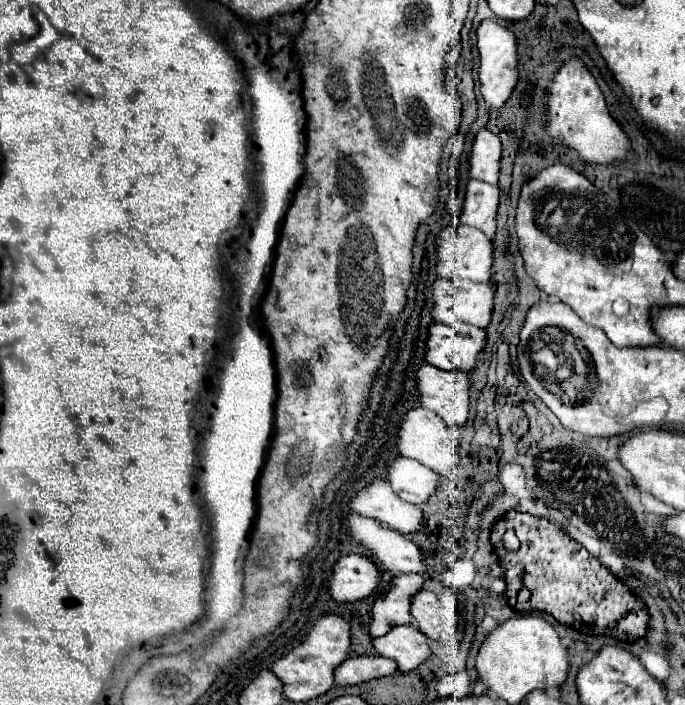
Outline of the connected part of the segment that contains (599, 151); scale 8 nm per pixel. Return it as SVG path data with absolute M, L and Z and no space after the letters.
M569 59L555 73L555 79L549 89L549 113L545 129L555 139L555 143L577 151L585 161L617 163L629 155L631 145L627 135L609 115L603 93L599 91L593 75L579 59Z

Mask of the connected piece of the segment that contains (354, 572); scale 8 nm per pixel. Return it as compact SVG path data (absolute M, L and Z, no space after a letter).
M347 555L337 561L331 579L331 597L335 601L359 601L369 597L383 575L377 563L365 555Z

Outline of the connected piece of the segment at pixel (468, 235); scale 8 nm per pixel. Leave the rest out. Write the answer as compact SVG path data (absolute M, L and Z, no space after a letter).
M461 225L457 229L457 237L453 239L453 243L455 243L453 251L455 275L477 283L489 283L493 265L493 241L487 239L483 231Z

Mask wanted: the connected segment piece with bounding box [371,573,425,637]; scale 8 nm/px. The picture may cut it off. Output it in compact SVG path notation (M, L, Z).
M397 575L393 577L393 587L375 601L371 635L381 637L397 625L411 625L413 617L409 615L409 603L417 591L423 589L423 575Z

